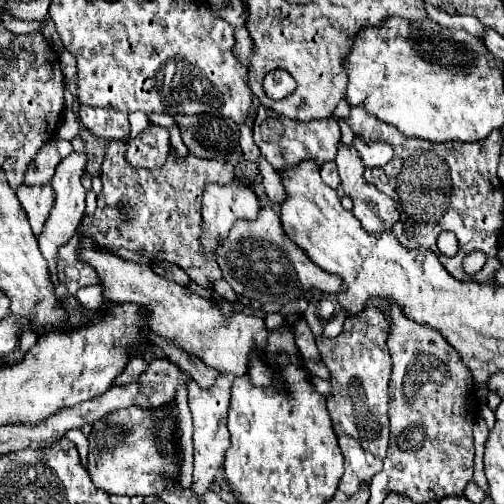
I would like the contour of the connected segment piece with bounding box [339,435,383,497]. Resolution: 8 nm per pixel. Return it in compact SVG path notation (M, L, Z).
M347 435L339 437L339 447L345 457L345 473L341 477L339 489L351 497L353 493L361 491L363 483L369 483L371 477L381 471L383 459L361 449L361 445L357 445L357 441Z

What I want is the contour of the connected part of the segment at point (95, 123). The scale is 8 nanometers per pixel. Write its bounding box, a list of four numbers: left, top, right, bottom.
[79,107,129,139]

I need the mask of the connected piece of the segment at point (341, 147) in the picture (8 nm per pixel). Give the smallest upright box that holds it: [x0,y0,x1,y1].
[337,143,399,233]

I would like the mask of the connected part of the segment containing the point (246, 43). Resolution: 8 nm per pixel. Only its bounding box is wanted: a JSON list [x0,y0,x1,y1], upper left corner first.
[235,27,253,67]

